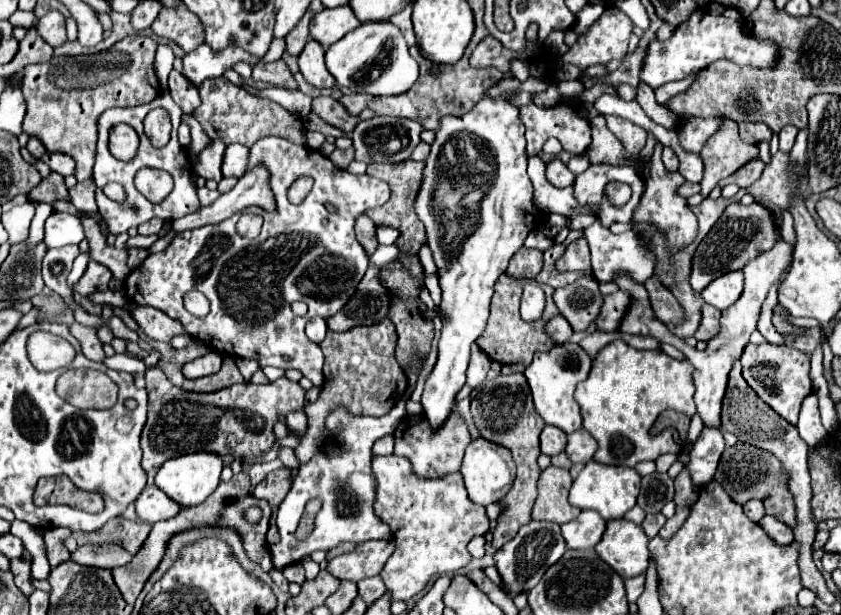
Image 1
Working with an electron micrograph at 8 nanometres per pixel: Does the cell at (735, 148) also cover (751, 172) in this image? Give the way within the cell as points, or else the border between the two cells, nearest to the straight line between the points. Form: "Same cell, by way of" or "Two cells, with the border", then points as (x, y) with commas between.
Two cells, with the border (719, 185), (721, 180), (738, 172), (738, 169), (749, 164), (750, 161), (759, 158)

